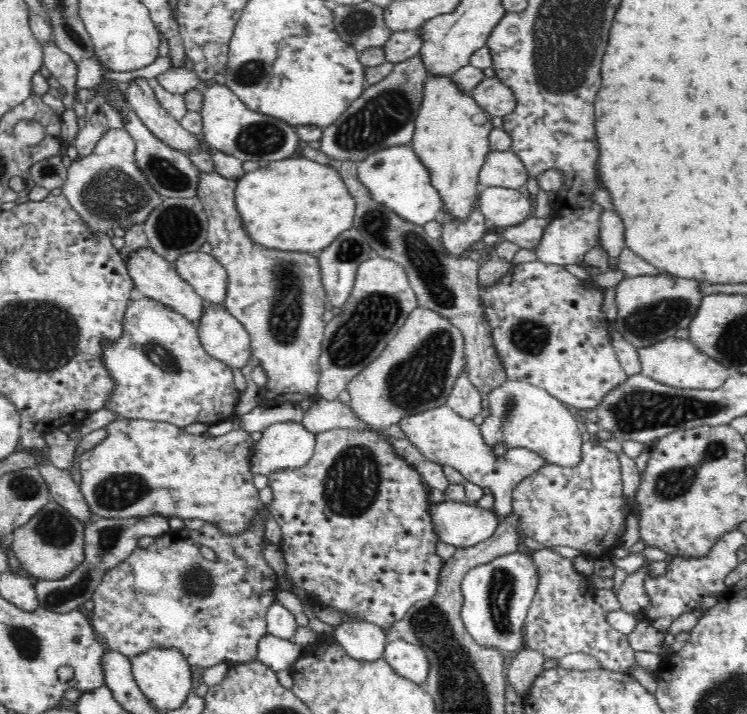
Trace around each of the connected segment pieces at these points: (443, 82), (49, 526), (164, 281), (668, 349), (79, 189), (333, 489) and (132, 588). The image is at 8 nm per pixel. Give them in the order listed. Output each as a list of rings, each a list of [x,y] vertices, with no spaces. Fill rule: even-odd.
[[[429,75],[424,83],[422,104],[418,110],[418,116],[414,118],[414,132],[412,140],[408,145],[414,149],[414,155],[427,168],[428,176],[431,176],[431,183],[434,189],[440,194],[443,200],[443,211],[451,215],[456,223],[469,216],[470,211],[476,206],[476,198],[480,190],[479,173],[486,163],[486,154],[491,148],[488,145],[488,136],[492,132],[491,114],[482,110],[470,93],[462,91],[452,77],[444,75]]]
[[[51,496],[26,524],[16,526],[7,537],[14,558],[34,579],[62,580],[84,560],[84,525]]]
[[[150,246],[148,248],[136,248],[134,252],[128,252],[128,256],[124,256],[123,262],[126,264],[126,270],[134,283],[134,287],[144,293],[146,297],[154,299],[174,312],[185,316],[193,324],[202,316],[203,299],[196,294],[190,284],[178,275],[175,267],[163,256],[154,252]]]
[[[666,338],[658,344],[638,348],[637,351],[642,373],[652,380],[661,381],[662,384],[673,385],[674,388],[716,389],[720,388],[731,374],[731,371],[717,360],[706,356],[706,353],[698,349],[692,340]]]
[[[110,129],[98,141],[98,144],[95,146],[94,150],[92,150],[91,154],[79,157],[79,159],[76,159],[68,169],[66,183],[62,186],[62,195],[68,200],[68,203],[72,206],[72,209],[74,209],[82,217],[82,220],[86,222],[86,225],[90,226],[90,230],[93,230],[94,234],[102,233],[102,235],[106,235],[111,234],[113,229],[120,228],[126,231],[128,228],[131,228],[135,225],[142,226],[147,222],[146,218],[150,216],[150,212],[152,212],[152,209],[156,209],[163,202],[163,197],[151,186],[148,180],[145,180],[146,176],[139,168],[134,152],[136,152],[136,141],[134,141],[134,139],[130,137],[130,133],[128,133],[128,131],[120,129]]]
[[[334,428],[334,430],[319,432],[317,433],[314,453],[308,463],[302,468],[271,472],[268,478],[269,486],[273,492],[273,499],[269,508],[282,531],[280,548],[287,564],[285,569],[287,576],[295,586],[313,594],[317,604],[333,606],[336,610],[347,614],[350,621],[367,620],[367,622],[371,622],[384,630],[388,639],[390,639],[396,636],[390,628],[390,626],[394,626],[394,623],[392,623],[394,620],[402,620],[406,612],[411,614],[421,604],[431,602],[434,598],[434,594],[438,592],[438,572],[442,570],[443,559],[436,553],[436,544],[439,540],[438,535],[434,533],[434,527],[432,527],[432,517],[428,513],[431,504],[428,502],[428,493],[424,489],[425,482],[422,481],[418,471],[404,457],[396,453],[387,436],[370,429]]]
[[[258,510],[256,516],[252,516],[250,524],[242,532],[238,532],[236,536],[229,536],[229,533],[222,532],[217,524],[210,524],[205,521],[205,525],[199,530],[191,530],[187,527],[179,531],[170,530],[168,534],[162,534],[155,539],[155,543],[148,547],[134,548],[130,556],[126,560],[122,560],[120,564],[115,565],[114,568],[108,569],[102,574],[102,580],[94,588],[92,594],[92,601],[94,602],[94,616],[92,616],[92,628],[104,638],[106,646],[114,651],[121,653],[128,659],[138,657],[140,653],[146,653],[147,650],[154,649],[160,646],[162,649],[176,649],[192,666],[203,669],[211,668],[216,664],[234,664],[246,663],[257,659],[258,644],[262,636],[266,635],[266,612],[270,605],[276,601],[276,592],[280,589],[278,586],[278,575],[276,575],[270,566],[266,566],[262,551],[262,539],[264,537],[264,523],[262,511]]]

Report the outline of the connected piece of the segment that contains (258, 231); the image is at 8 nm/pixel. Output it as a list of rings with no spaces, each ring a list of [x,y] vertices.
[[[300,156],[260,166],[254,172],[245,172],[238,180],[238,188],[235,186],[235,210],[238,211],[240,224],[243,224],[243,231],[258,246],[281,251],[321,253],[336,238],[353,228],[356,204],[338,170]]]

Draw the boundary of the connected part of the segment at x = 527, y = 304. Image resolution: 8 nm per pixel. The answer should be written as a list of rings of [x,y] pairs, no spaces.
[[[540,260],[513,265],[500,280],[491,285],[481,284],[479,296],[485,307],[484,317],[491,328],[494,349],[503,362],[508,379],[523,380],[544,388],[550,396],[564,405],[570,404],[570,408],[578,412],[594,410],[604,394],[626,380],[627,374],[610,343],[611,322],[602,311],[602,291],[594,284],[581,281],[563,266]]]

